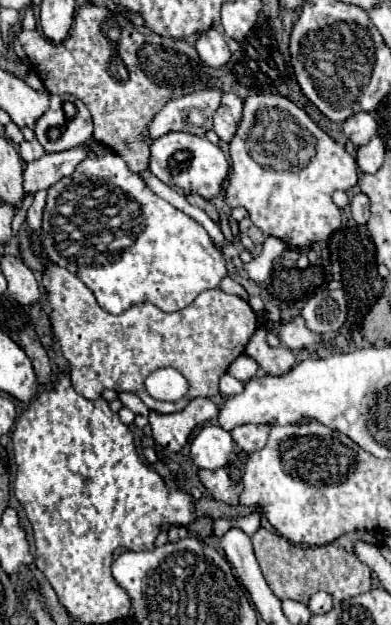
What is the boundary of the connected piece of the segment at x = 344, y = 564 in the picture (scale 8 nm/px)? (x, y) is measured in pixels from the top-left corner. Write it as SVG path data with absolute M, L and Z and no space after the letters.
M263 527L255 535L251 535L251 543L255 549L257 563L263 571L263 577L279 599L293 599L307 603L313 593L325 591L331 593L333 599L345 601L371 589L371 569L365 563L361 563L355 557L355 553L349 553L343 547L337 547L335 543L303 549Z

